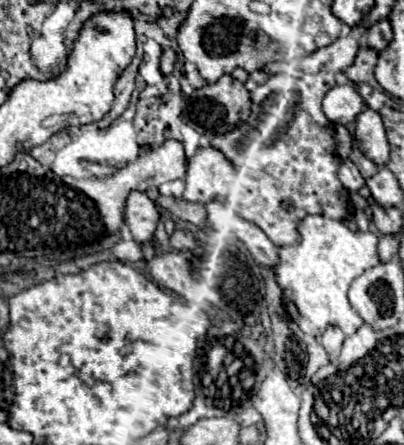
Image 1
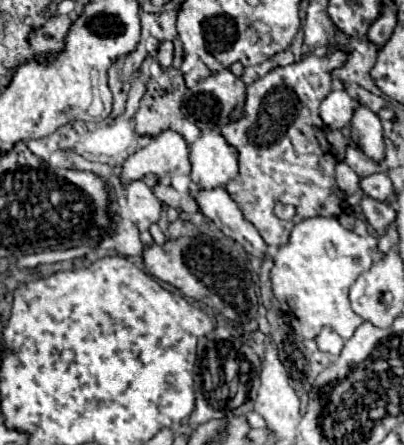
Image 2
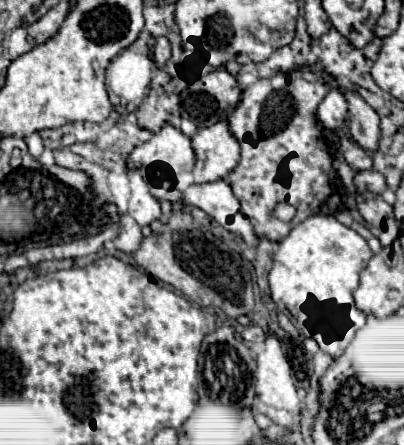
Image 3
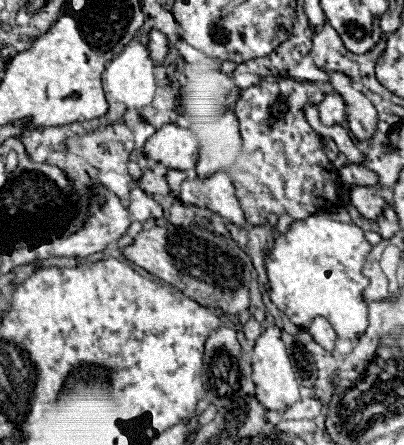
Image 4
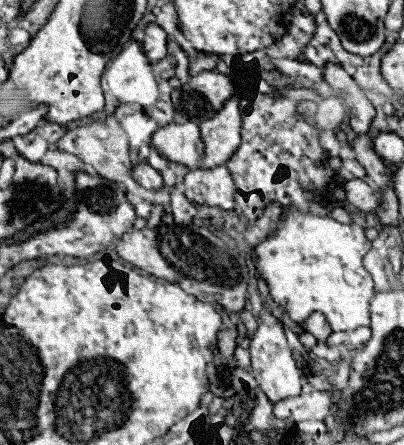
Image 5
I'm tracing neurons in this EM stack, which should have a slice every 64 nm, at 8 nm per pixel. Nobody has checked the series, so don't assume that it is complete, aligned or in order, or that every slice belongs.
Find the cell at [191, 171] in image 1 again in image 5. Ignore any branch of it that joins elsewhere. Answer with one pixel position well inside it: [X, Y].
[221, 136]

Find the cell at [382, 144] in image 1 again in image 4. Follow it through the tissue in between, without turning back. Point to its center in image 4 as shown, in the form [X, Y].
[363, 118]

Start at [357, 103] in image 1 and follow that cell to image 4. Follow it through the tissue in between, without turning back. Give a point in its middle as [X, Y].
[333, 110]

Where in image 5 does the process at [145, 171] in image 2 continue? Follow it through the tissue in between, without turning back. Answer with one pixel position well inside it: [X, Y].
[178, 143]

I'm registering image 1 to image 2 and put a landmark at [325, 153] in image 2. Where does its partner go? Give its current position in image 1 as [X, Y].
[327, 149]

